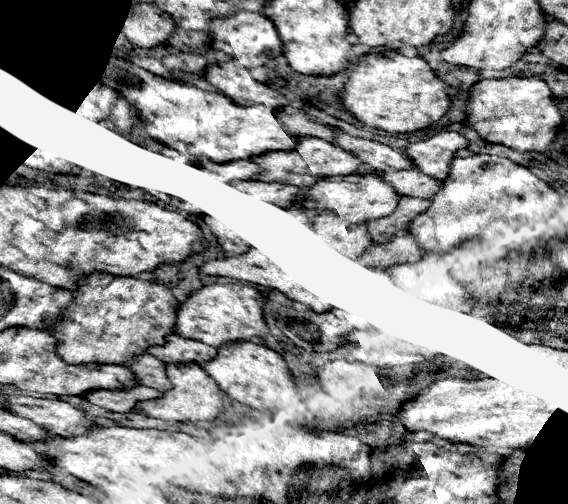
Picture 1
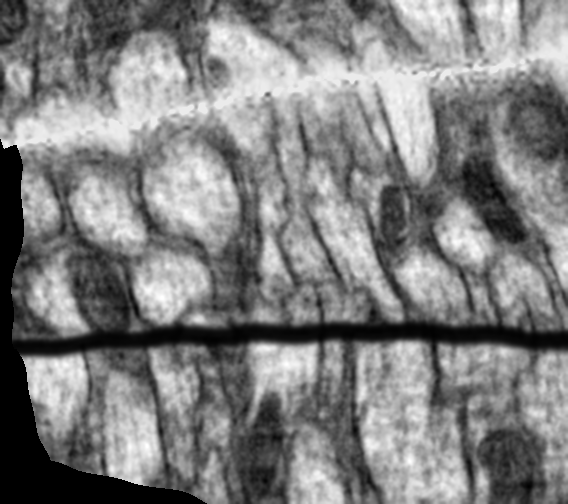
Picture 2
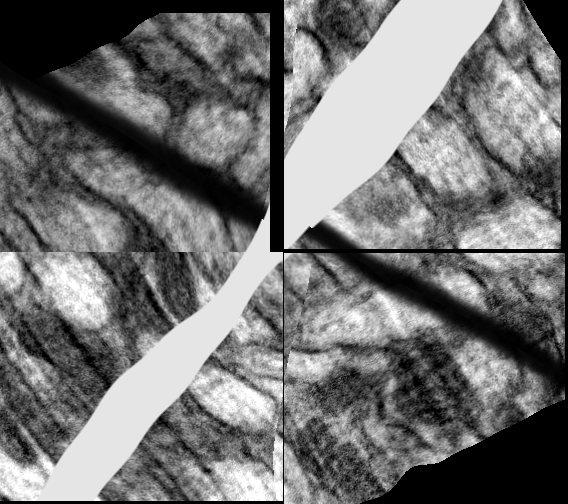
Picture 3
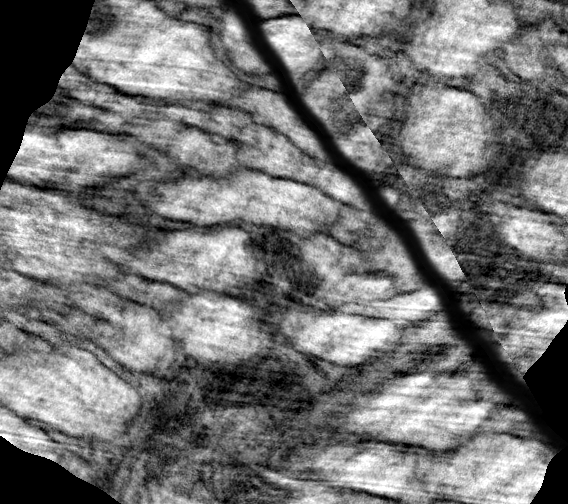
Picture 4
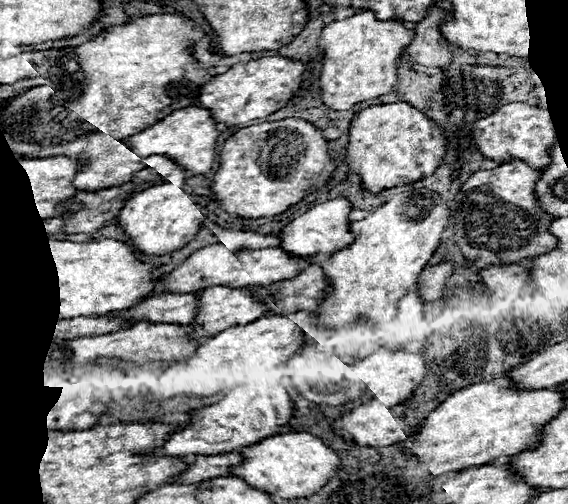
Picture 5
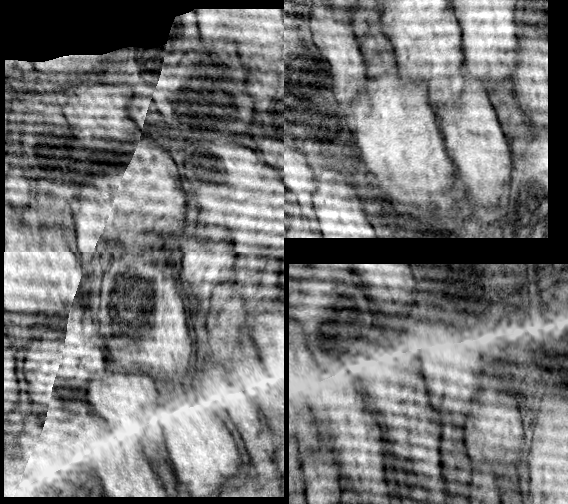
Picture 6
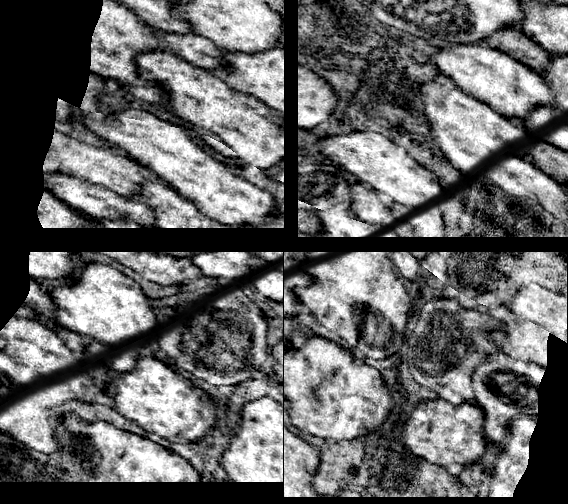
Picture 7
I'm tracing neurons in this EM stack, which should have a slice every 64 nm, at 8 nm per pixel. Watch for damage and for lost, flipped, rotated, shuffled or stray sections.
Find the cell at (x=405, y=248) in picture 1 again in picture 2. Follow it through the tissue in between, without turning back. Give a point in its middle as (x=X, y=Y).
(x=353, y=126)

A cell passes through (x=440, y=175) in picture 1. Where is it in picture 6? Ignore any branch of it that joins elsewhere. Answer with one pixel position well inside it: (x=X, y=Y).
(x=209, y=256)

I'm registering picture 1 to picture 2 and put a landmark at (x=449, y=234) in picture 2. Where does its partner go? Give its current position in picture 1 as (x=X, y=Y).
(x=249, y=359)

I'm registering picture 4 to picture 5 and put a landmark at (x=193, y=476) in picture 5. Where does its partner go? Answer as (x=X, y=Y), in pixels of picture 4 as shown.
(x=106, y=285)

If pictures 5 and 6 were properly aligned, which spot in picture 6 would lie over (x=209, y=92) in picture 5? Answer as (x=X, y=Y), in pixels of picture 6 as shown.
(x=70, y=371)

